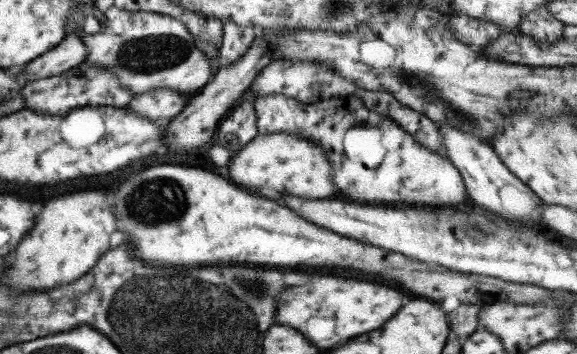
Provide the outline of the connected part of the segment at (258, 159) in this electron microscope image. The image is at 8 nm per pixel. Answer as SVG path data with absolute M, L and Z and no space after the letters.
M289 133L257 135L231 157L227 165L227 171L230 181L234 179L234 183L240 185L240 187L248 187L250 191L260 191L260 187L264 187L262 191L270 189L270 195L264 195L268 197L281 193L281 195L293 195L302 199L322 199L334 197L335 193L330 164L327 162L323 149L319 148L318 143L313 143L309 139L290 135Z

